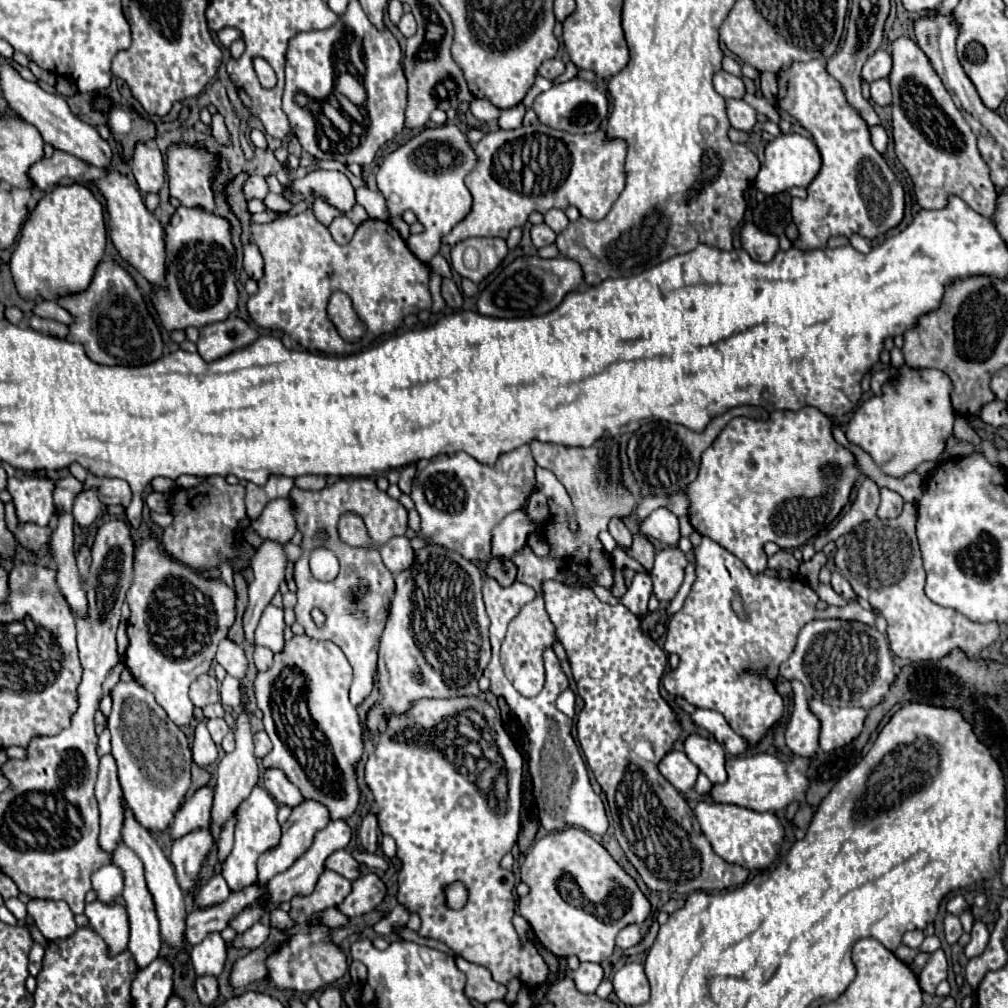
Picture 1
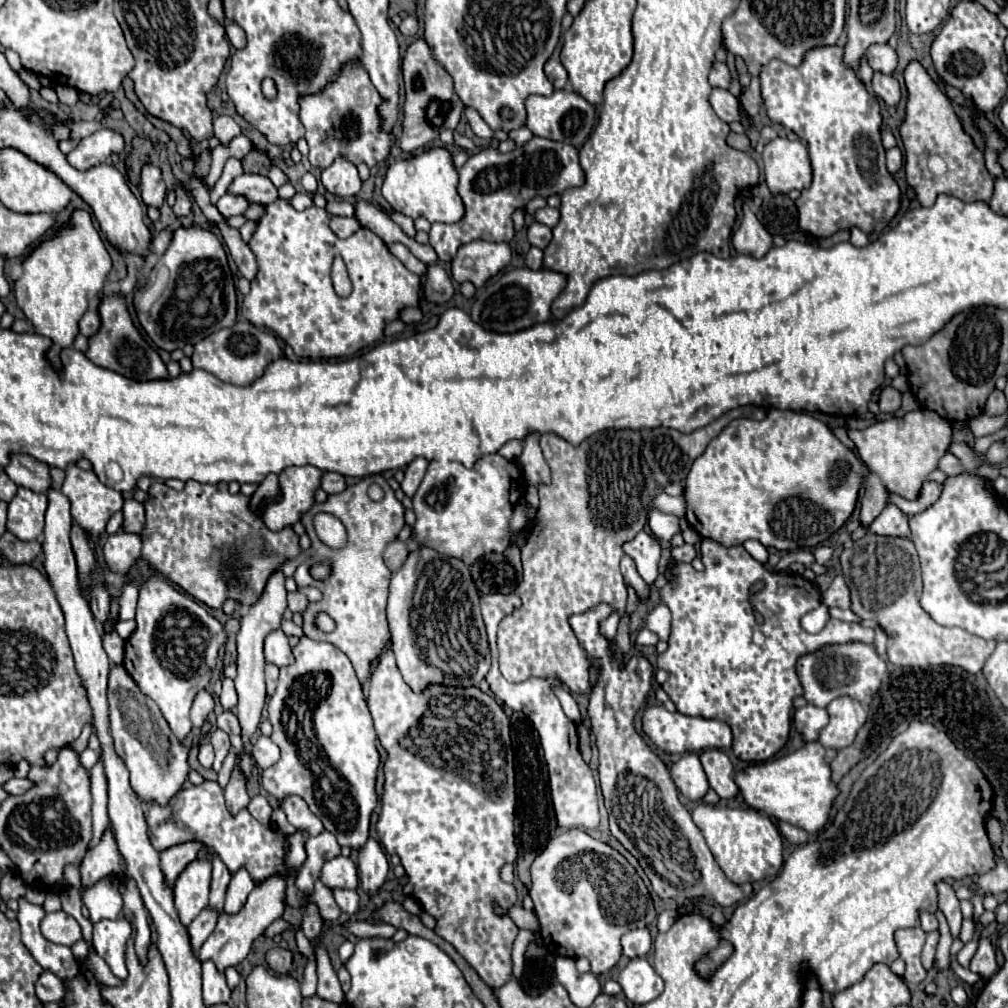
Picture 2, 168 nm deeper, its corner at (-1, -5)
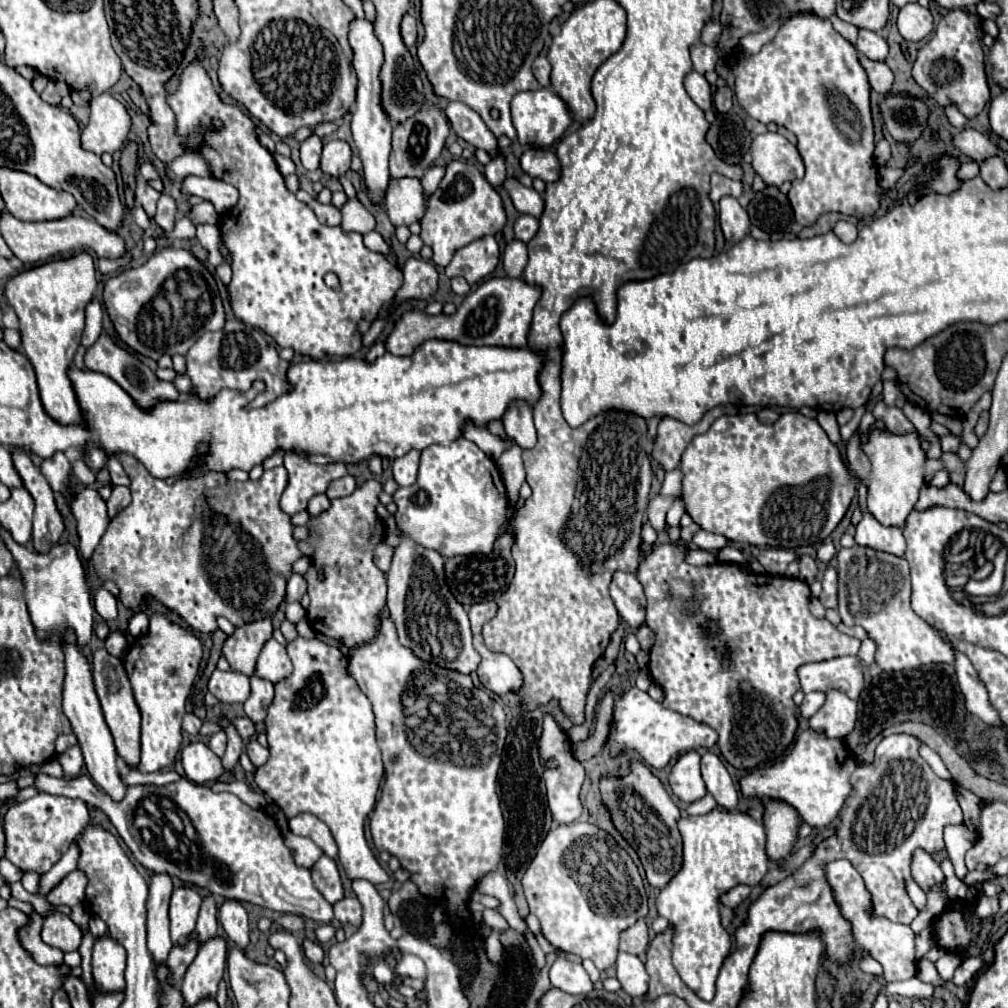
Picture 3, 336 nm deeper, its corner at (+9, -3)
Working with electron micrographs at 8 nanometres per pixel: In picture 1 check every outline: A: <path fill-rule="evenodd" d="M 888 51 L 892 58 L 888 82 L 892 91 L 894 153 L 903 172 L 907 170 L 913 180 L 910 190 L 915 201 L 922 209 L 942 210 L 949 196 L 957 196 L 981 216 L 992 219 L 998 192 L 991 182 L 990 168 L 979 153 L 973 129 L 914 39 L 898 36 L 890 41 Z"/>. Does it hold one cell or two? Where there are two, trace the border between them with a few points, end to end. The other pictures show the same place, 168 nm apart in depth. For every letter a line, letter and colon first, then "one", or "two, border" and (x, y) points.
A: one

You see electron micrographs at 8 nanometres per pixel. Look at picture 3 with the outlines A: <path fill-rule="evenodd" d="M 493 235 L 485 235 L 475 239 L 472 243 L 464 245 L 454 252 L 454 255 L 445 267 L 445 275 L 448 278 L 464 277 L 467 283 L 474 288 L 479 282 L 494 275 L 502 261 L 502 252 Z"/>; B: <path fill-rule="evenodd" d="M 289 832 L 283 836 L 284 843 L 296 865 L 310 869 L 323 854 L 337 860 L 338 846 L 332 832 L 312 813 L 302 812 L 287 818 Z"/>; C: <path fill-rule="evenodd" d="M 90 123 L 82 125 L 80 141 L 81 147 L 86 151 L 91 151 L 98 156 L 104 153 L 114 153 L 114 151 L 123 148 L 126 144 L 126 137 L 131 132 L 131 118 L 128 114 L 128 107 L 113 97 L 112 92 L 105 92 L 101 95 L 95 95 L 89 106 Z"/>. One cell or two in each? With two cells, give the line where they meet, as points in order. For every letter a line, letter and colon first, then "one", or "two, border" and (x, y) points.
A: one
B: two, border (289, 832), (307, 836), (323, 853)
C: one

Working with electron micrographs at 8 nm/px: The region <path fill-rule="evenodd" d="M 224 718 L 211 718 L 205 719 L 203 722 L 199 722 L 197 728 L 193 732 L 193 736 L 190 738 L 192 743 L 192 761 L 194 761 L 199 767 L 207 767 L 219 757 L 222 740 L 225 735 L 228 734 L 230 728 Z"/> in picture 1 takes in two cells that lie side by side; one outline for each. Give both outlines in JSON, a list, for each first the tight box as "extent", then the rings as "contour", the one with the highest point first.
[{"extent":[206,718,230,748],"contour":[[[224,718],[206,719],[207,729],[212,736],[213,743],[221,748],[222,740],[228,734],[230,728]]]},{"extent":[190,719,221,767],"contour":[[[206,719],[203,722],[199,722],[190,739],[193,742],[190,749],[192,761],[199,767],[207,767],[216,762],[221,748],[213,743],[212,736],[209,733],[209,729],[207,729]]]}]

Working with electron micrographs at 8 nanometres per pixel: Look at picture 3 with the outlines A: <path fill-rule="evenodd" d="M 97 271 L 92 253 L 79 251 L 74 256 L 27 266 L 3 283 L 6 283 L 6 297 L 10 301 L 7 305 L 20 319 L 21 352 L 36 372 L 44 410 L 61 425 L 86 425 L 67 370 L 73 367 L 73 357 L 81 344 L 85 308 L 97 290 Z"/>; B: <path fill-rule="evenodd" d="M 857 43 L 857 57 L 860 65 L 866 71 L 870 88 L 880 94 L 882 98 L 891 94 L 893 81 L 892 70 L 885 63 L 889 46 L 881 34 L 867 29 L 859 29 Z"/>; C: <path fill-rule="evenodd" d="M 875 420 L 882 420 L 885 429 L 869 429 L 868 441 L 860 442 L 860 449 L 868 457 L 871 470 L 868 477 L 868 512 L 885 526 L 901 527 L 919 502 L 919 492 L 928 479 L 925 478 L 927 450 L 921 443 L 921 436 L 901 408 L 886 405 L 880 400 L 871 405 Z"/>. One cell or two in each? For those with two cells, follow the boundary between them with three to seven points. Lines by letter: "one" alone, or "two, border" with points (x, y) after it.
A: one
B: two, border (858, 53), (863, 53), (872, 60), (884, 62)
C: two, border (885, 429), (887, 428), (899, 433), (915, 431)

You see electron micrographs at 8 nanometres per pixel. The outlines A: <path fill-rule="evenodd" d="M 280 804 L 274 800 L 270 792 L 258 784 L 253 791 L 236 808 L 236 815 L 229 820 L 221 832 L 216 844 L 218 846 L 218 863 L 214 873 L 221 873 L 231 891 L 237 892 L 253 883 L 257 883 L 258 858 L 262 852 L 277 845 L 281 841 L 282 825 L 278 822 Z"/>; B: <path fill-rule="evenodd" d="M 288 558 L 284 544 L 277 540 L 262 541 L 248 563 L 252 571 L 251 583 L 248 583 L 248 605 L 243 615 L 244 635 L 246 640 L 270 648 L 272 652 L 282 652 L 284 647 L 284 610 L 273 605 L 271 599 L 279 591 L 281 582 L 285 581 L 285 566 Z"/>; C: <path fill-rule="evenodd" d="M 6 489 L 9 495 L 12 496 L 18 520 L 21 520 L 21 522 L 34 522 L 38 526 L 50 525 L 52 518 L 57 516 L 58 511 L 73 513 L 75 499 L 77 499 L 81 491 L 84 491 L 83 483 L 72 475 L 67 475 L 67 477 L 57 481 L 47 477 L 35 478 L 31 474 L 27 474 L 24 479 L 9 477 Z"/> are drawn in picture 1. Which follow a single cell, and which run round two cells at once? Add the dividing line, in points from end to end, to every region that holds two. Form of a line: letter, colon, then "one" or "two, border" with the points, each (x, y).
A: two, border (236, 815), (233, 826), (232, 848), (220, 864), (220, 872)
B: two, border (270, 603), (262, 610), (257, 620), (253, 630), (253, 643)
C: two, border (56, 481), (52, 496), (58, 510)

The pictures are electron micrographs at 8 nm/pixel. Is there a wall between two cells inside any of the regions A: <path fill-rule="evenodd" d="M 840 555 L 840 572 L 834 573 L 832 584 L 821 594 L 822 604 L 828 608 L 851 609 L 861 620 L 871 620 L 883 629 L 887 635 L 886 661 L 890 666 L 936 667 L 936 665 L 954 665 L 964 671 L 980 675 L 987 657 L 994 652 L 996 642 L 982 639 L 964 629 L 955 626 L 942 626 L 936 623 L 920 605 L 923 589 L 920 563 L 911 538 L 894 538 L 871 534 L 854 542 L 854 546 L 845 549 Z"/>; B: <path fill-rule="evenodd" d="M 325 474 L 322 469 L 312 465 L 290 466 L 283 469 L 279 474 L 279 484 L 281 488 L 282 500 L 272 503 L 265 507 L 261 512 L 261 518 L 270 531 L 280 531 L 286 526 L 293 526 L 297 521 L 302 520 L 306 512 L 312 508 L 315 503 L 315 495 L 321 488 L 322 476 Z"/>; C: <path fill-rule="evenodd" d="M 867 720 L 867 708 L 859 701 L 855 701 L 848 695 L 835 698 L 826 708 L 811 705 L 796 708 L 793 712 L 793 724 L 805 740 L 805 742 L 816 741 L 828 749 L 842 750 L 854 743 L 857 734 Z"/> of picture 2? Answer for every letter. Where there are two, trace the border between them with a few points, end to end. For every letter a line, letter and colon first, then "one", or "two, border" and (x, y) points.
A: two, border (838, 572), (842, 575), (848, 587), (851, 608)
B: one
C: two, border (826, 708), (828, 719), (820, 730), (817, 739)

